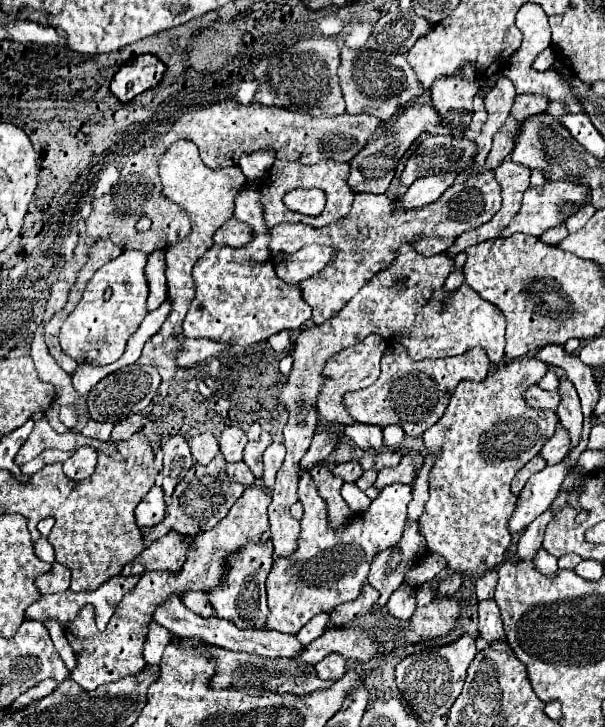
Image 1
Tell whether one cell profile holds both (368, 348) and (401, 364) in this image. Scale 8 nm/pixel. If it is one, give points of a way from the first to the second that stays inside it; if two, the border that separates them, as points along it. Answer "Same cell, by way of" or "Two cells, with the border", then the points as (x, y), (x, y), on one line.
Two cells, with the border (355, 421), (345, 409), (343, 403), (344, 394), (369, 388), (372, 384), (376, 383), (381, 374), (382, 356), (390, 342)

